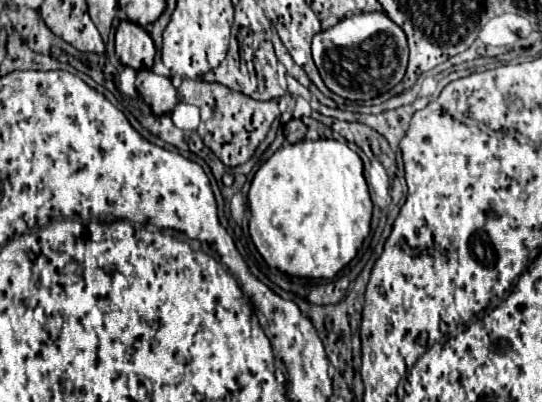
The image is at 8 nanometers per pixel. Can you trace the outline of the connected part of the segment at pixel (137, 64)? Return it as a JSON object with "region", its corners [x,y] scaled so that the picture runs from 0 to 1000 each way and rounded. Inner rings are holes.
{"region":[[[242,52],[220,57],[212,87],[212,127],[220,152],[234,167],[245,167],[249,177],[282,167],[282,147],[286,147],[282,97],[264,67]]]}

